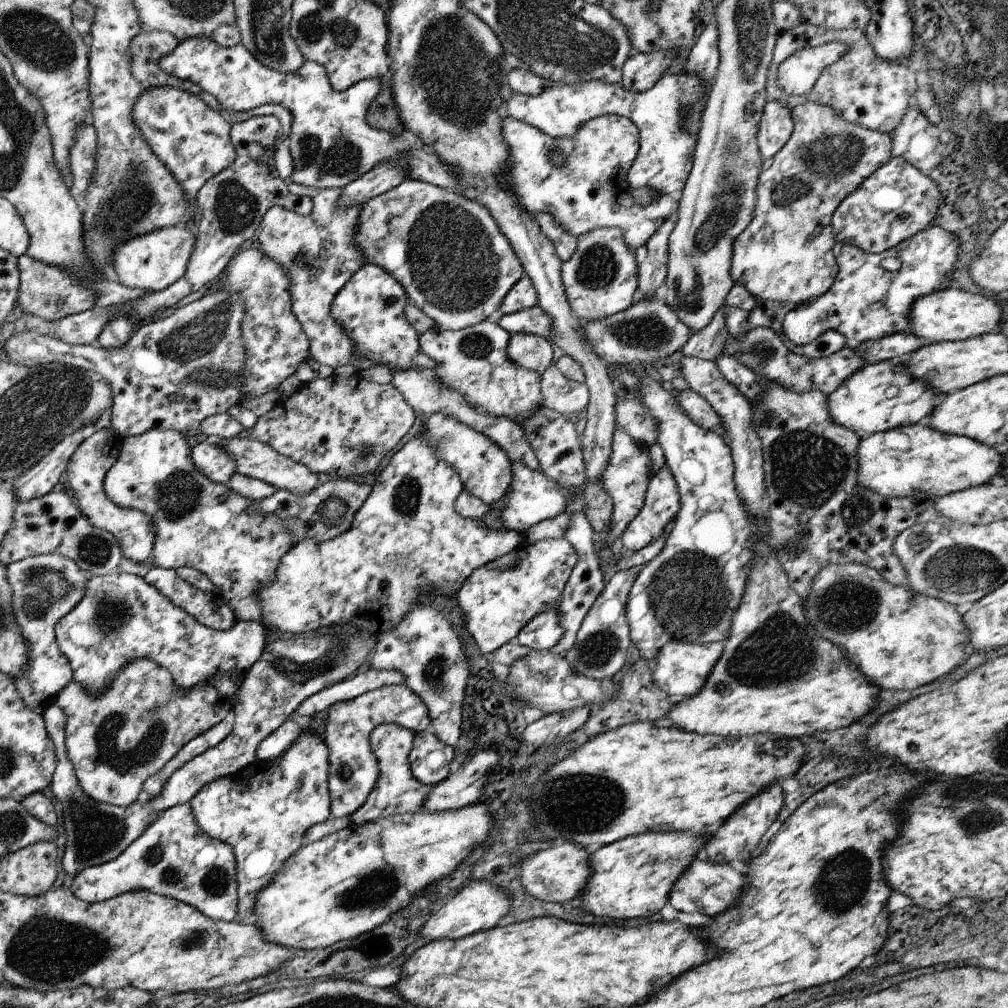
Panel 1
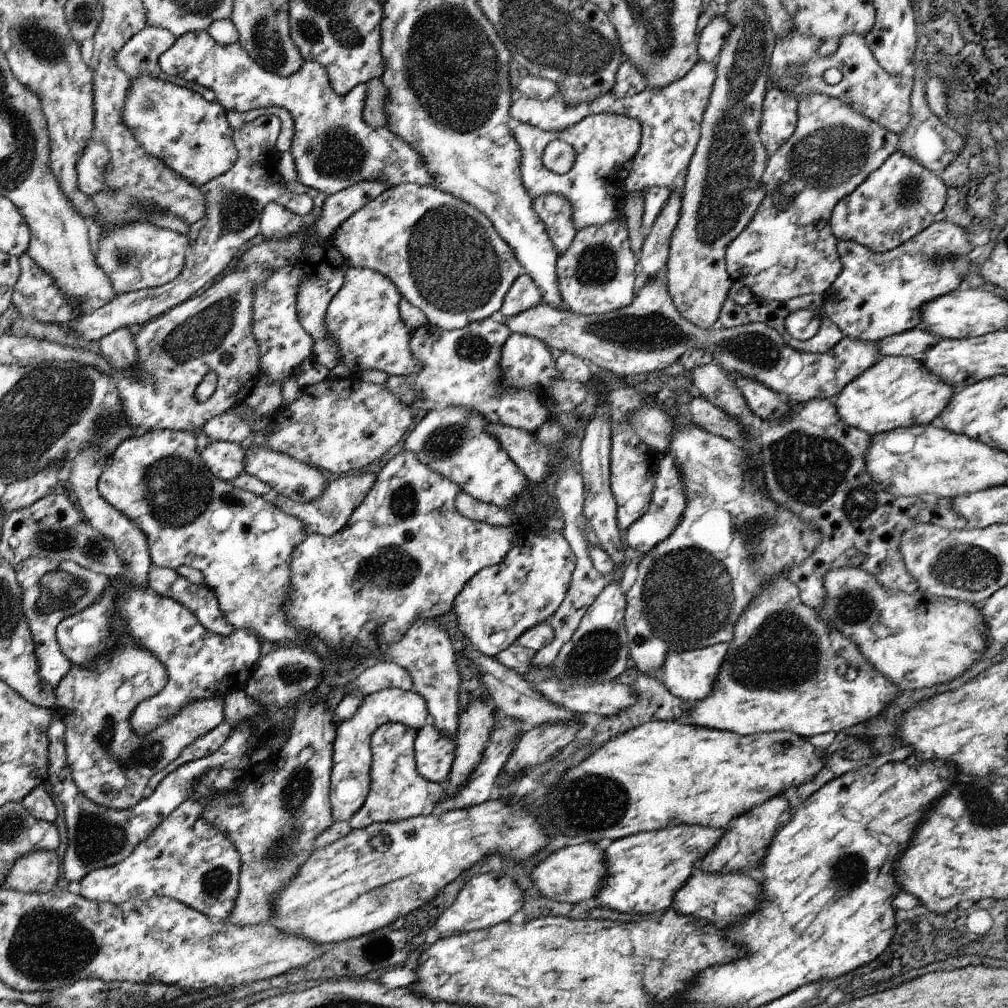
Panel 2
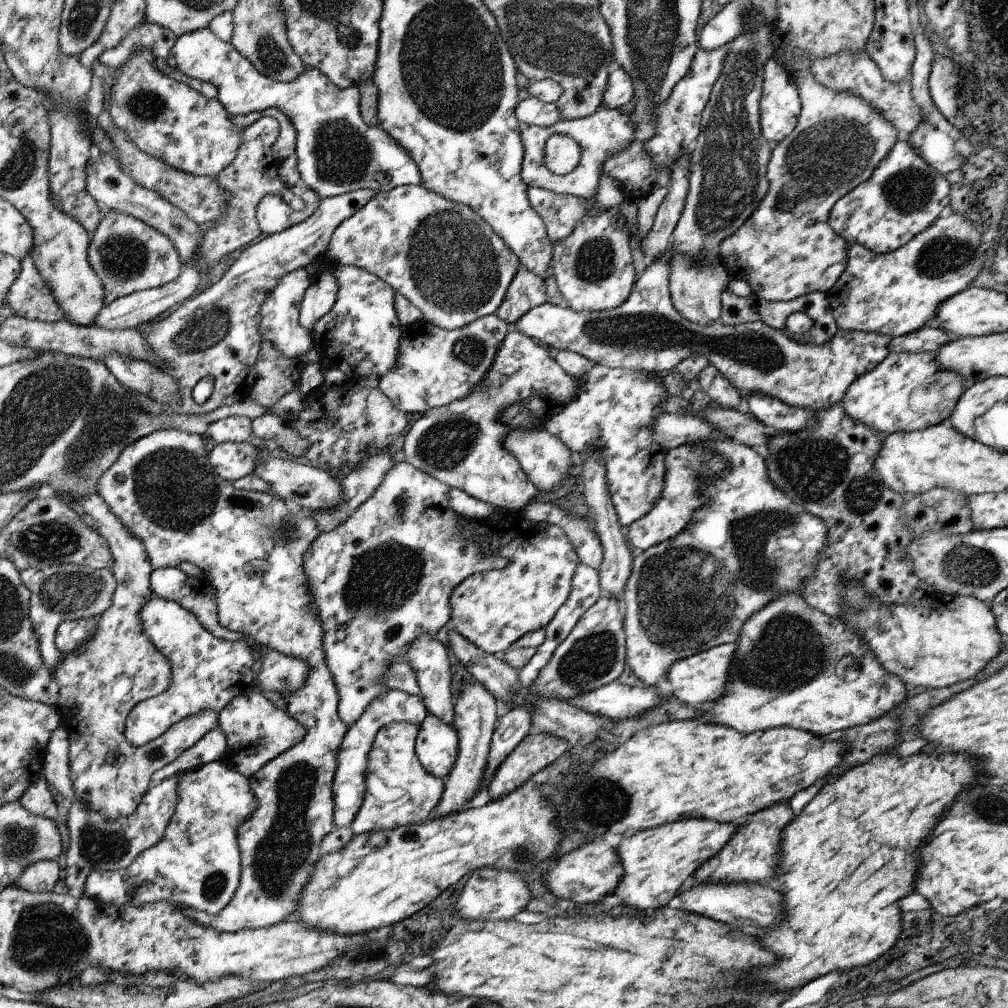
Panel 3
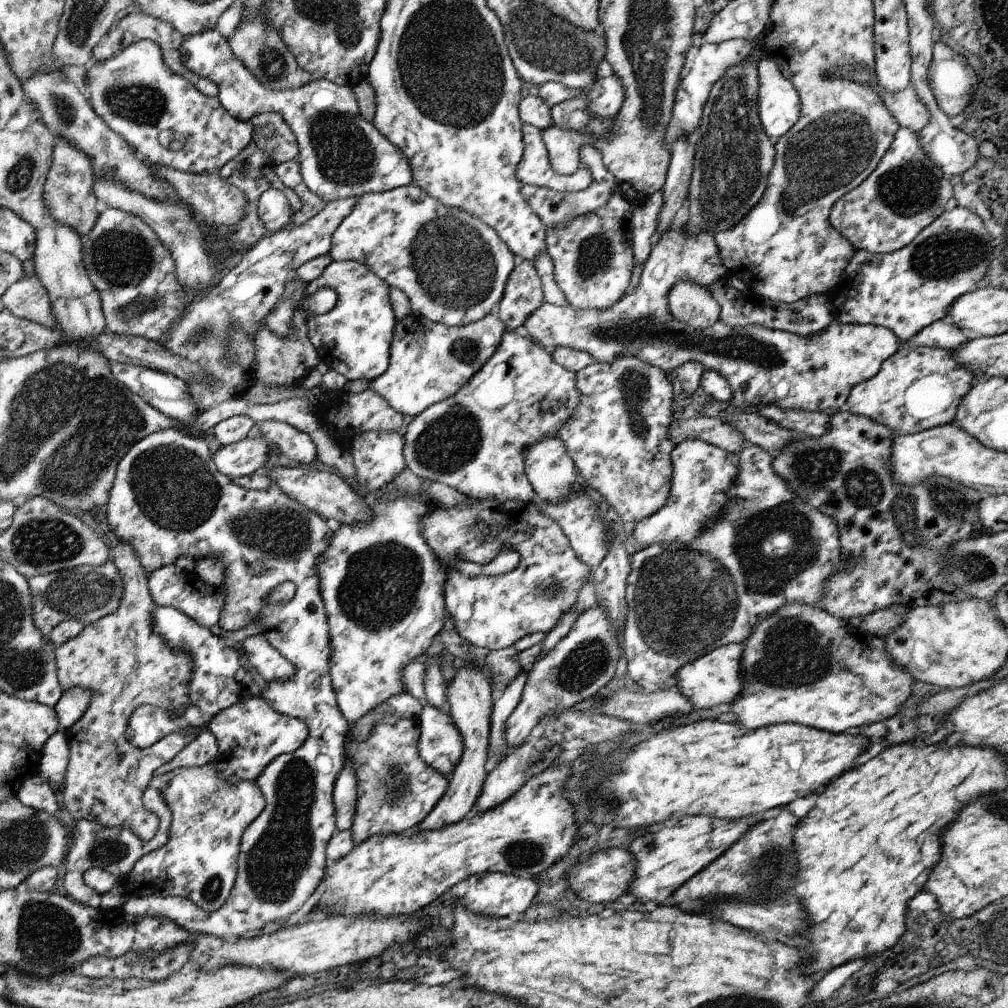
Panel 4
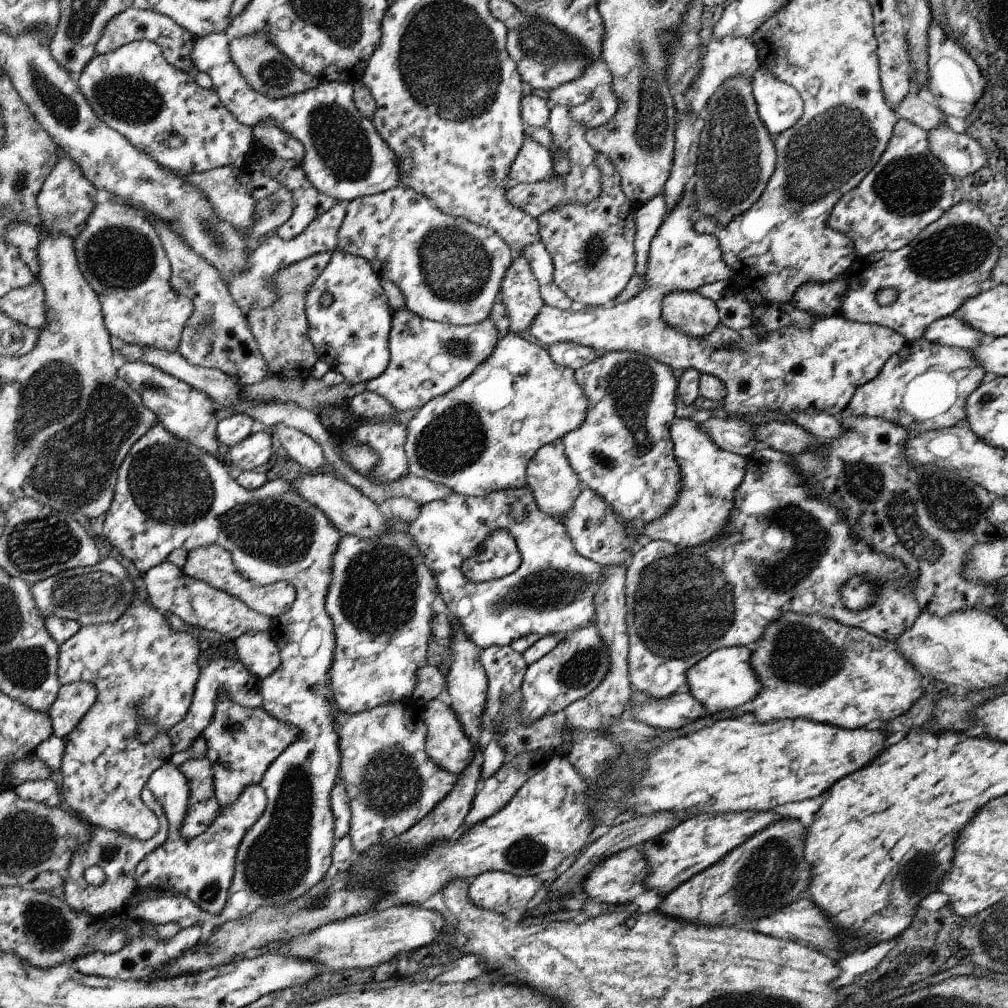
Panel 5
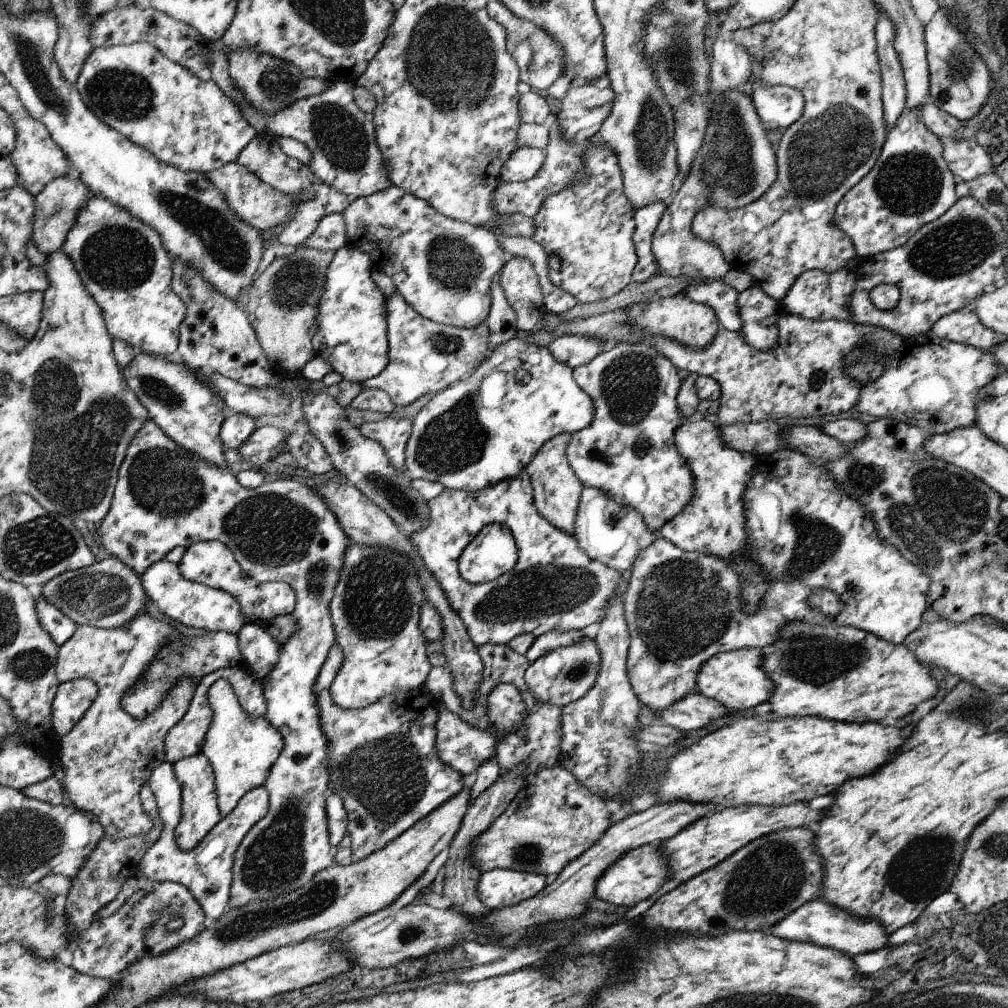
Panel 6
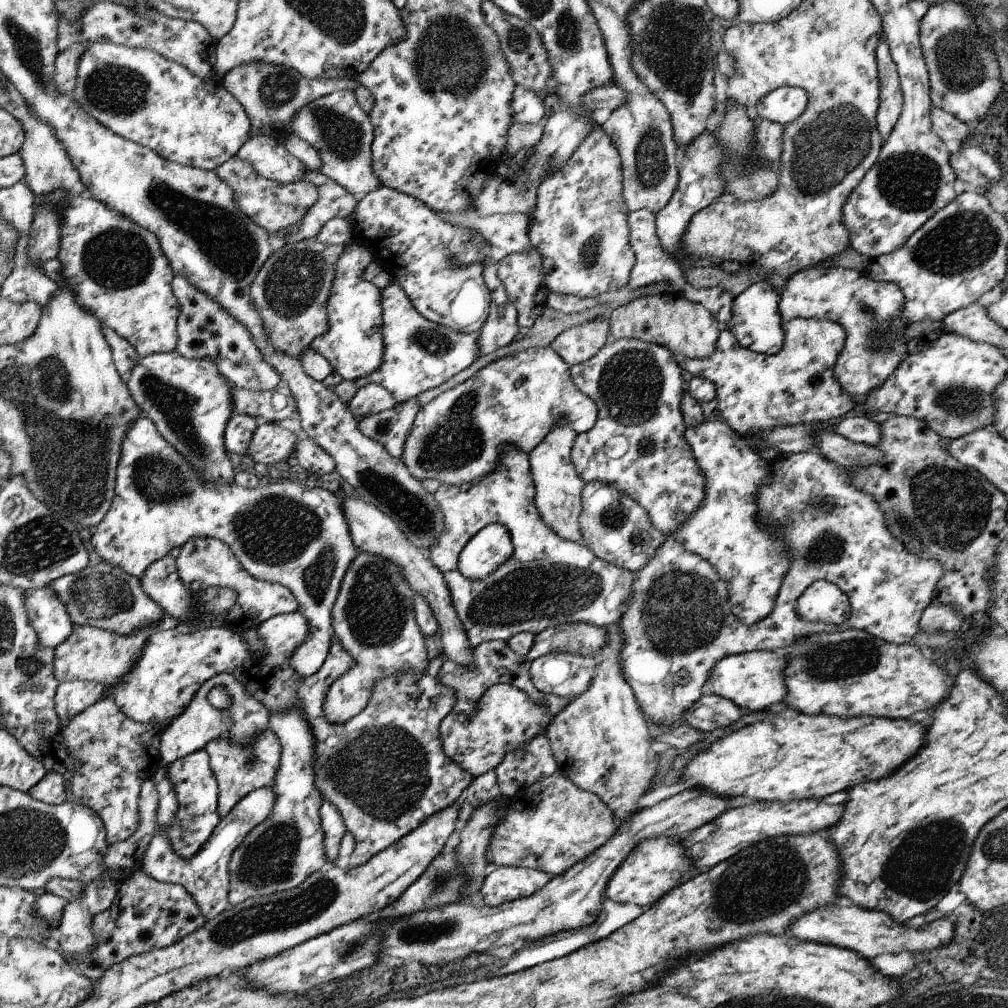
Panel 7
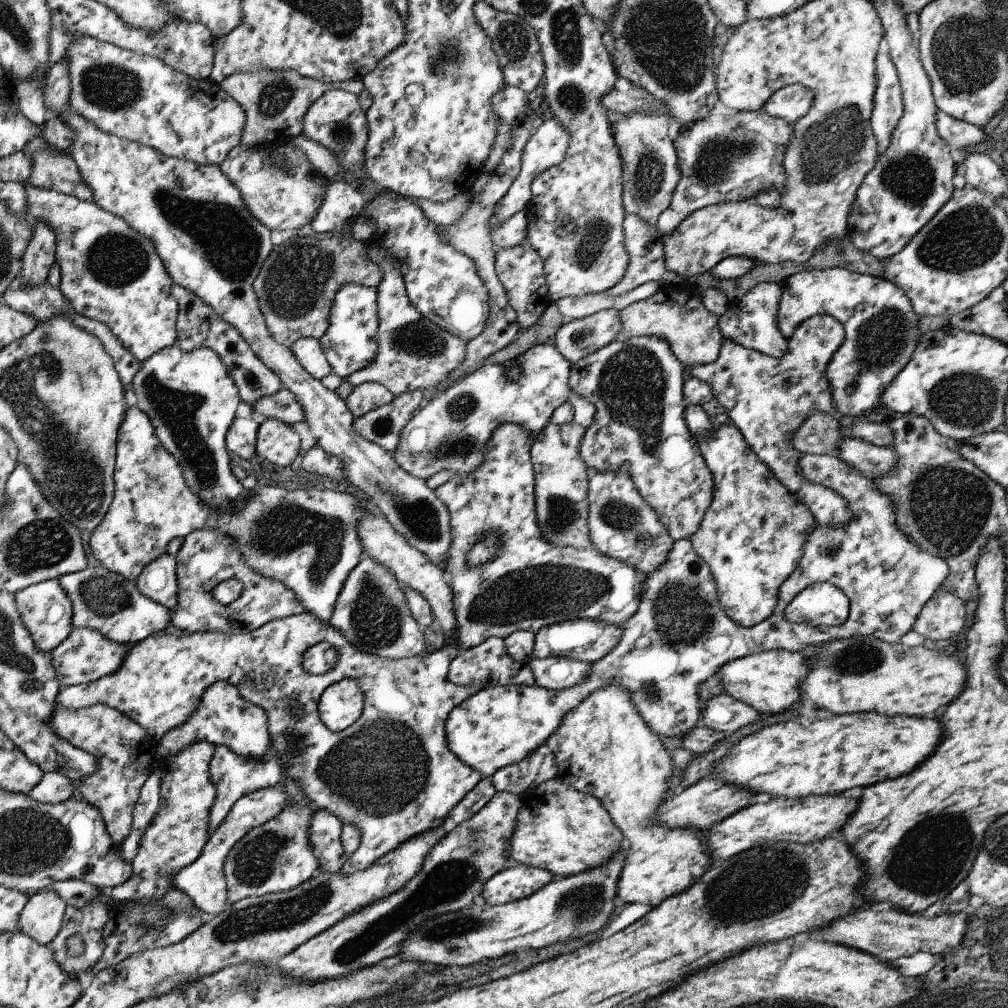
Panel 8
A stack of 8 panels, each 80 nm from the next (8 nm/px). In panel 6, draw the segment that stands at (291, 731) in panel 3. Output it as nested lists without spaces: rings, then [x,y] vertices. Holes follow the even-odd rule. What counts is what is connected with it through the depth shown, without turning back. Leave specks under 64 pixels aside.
[[[219,679],[210,686],[207,700],[213,711],[213,721],[200,751],[213,767],[218,810],[224,817],[247,792],[264,784],[278,754],[282,752],[284,740],[281,732],[272,727],[265,716],[251,717],[241,708],[225,679]]]

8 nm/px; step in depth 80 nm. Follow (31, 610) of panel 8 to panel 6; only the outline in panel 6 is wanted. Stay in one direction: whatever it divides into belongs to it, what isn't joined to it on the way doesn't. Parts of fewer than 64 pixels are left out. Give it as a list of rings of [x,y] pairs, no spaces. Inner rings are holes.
[[[39,595],[35,600],[35,608],[39,624],[57,646],[62,645],[74,634],[77,625],[43,595]]]

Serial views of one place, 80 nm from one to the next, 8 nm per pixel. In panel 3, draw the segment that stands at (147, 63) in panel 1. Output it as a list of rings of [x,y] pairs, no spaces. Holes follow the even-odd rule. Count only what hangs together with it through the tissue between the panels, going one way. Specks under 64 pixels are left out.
[[[143,21],[140,25],[131,28],[126,35],[122,38],[122,41],[118,45],[113,46],[111,49],[103,49],[101,54],[97,56],[97,61],[104,65],[105,67],[111,68],[111,70],[117,69],[120,65],[123,65],[123,62],[126,62],[130,56],[137,51],[138,49],[148,49],[154,54],[154,63],[156,67],[169,78],[173,78],[176,82],[182,82],[182,84],[187,84],[189,88],[198,92],[198,94],[205,95],[206,98],[216,98],[217,89],[214,88],[210,83],[201,83],[197,79],[187,77],[184,74],[180,73],[176,69],[171,69],[168,65],[168,57],[172,54],[173,47],[175,42],[178,41],[177,36],[173,31],[169,31],[166,27],[161,27],[155,25],[154,23],[149,23]]]

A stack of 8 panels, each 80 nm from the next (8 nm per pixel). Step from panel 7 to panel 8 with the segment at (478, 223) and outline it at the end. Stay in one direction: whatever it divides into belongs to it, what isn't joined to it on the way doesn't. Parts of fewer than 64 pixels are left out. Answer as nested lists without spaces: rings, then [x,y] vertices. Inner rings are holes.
[[[463,193],[455,194],[455,198],[451,198],[449,202],[429,202],[429,200],[415,200],[415,198],[410,200],[422,208],[421,212],[427,220],[437,225],[449,226],[457,222],[459,216],[465,214],[471,198],[469,193]],[[524,210],[515,212],[513,216],[509,216],[507,220],[499,222],[492,213],[487,218],[487,228],[489,228],[489,238],[494,248],[494,254],[501,248],[508,248],[511,244],[519,243],[526,238],[527,220]]]

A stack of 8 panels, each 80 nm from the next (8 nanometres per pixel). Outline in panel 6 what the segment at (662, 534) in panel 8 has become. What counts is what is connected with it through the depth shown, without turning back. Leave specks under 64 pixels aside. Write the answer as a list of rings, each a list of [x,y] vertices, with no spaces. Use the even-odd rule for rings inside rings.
[[[582,487],[572,535],[592,559],[622,573],[628,573],[638,554],[655,540],[638,510],[621,506],[606,491],[593,487]]]

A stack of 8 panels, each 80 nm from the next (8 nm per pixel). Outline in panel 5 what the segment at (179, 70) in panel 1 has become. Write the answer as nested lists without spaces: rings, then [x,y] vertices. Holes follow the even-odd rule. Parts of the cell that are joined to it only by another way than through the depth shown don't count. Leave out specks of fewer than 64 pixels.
[[[224,32],[197,37],[191,46],[190,59],[191,64],[211,80],[213,89],[218,94],[223,106],[230,110],[239,123],[254,128],[261,122],[273,120],[277,128],[283,130],[285,134],[291,134],[303,146],[303,157],[299,164],[305,178],[319,194],[335,198],[336,201],[349,203],[355,198],[383,193],[402,184],[399,180],[399,164],[393,150],[383,142],[381,136],[374,130],[373,123],[358,115],[352,100],[352,84],[335,81],[319,82],[315,88],[293,94],[293,96],[265,98],[263,94],[250,88],[249,82],[243,78],[243,74],[239,74],[237,66],[233,66],[230,58],[229,40]]]

